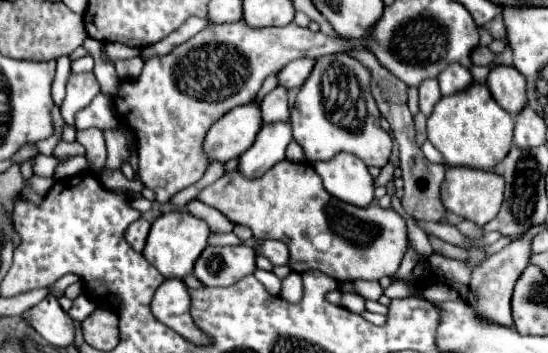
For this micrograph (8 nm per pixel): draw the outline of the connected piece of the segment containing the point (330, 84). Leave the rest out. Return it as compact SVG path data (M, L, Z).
M331 54L315 62L291 110L293 138L303 146L307 162L329 160L337 152L351 152L367 166L383 168L391 154L391 136L381 128L381 112L371 96L371 72L351 54Z

